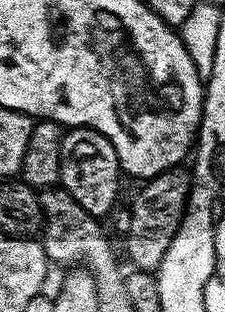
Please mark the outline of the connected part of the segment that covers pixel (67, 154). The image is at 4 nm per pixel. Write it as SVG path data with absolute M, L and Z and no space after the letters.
M75 126L66 129L61 136L61 180L60 185L93 218L104 219L104 214L113 210L123 178L121 161L107 136L90 126Z

